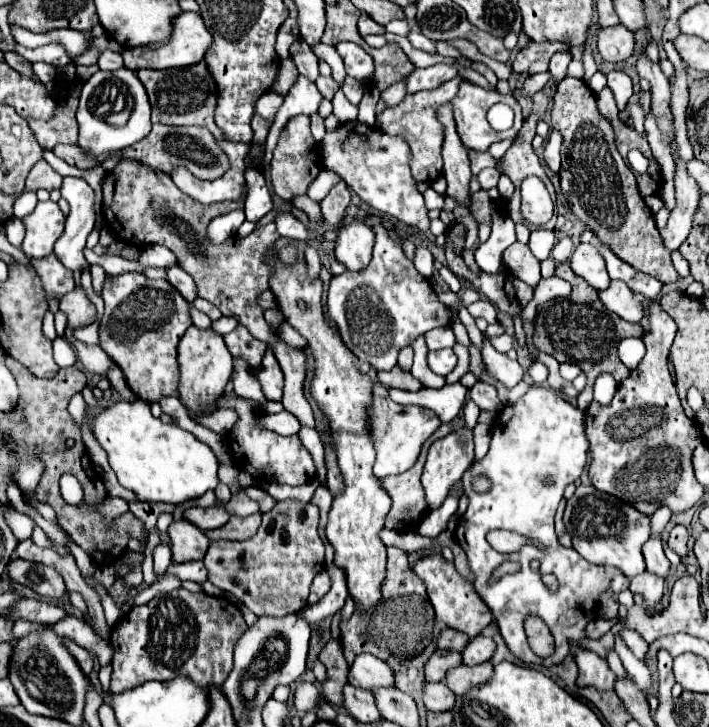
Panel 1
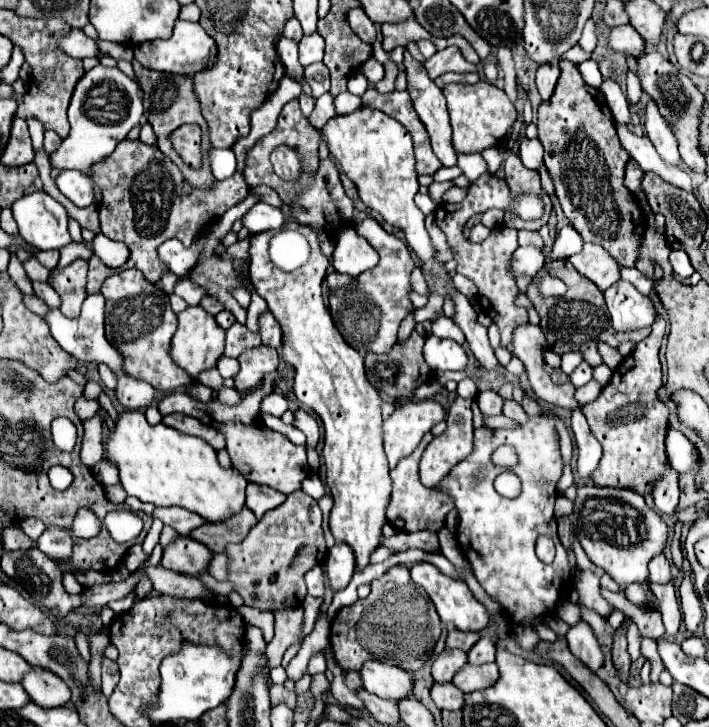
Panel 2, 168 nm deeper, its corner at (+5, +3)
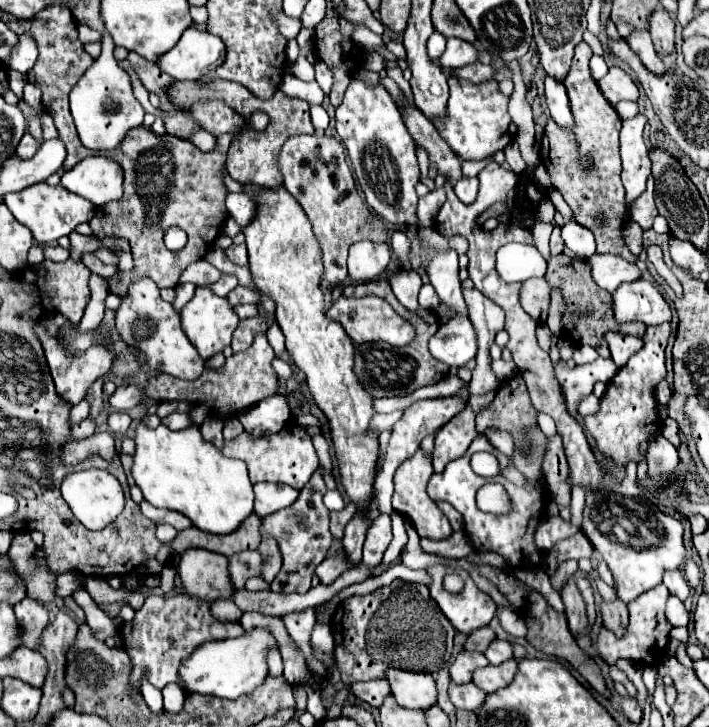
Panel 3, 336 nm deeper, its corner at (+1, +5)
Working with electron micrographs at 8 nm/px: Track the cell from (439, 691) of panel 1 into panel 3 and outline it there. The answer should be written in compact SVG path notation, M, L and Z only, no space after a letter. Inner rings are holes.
M472 682L468 684L450 684L450 700L456 708L462 710L476 710L484 704L486 694Z

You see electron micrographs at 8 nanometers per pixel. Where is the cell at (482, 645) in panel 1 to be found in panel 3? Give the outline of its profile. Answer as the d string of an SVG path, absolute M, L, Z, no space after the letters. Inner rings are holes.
M494 640L488 650L484 652L486 658L490 660L490 664L500 664L512 658L512 644L506 640Z

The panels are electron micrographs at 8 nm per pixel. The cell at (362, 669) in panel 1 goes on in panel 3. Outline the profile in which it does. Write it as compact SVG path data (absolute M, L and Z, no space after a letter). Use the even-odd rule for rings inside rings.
M390 668L386 674L392 696L404 708L418 708L428 710L436 704L438 690L432 674L424 672L404 672L398 668Z

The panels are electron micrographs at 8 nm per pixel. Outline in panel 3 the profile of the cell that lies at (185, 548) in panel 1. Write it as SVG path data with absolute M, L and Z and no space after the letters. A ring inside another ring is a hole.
M190 550L180 556L178 574L184 590L204 602L232 598L236 588L228 576L228 558L208 550Z

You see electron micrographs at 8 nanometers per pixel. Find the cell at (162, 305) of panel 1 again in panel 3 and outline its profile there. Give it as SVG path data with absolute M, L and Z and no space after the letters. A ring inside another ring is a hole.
M144 278L130 286L128 296L122 298L122 306L116 310L116 328L122 340L134 352L142 354L146 364L156 372L164 372L182 380L196 380L206 366L206 362L196 356L196 348L192 348L188 336L184 336L180 318L174 312L172 304L160 298L158 286L152 284L152 280Z

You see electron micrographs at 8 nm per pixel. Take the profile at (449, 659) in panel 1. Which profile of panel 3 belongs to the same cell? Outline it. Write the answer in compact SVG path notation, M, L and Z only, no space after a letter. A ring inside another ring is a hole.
M462 650L454 664L450 666L450 676L456 684L466 684L472 680L472 672L476 668L482 668L482 666L488 666L490 662L486 660L486 656L482 652L468 652L468 650Z

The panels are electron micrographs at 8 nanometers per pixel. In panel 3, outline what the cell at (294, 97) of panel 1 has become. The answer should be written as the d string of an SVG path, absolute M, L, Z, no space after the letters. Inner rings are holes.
M282 10L280 12L274 12L272 14L272 20L274 20L274 24L278 24L280 34L286 36L288 40L292 40L292 38L298 36L298 32L300 32L300 20L292 20L292 16L284 14Z

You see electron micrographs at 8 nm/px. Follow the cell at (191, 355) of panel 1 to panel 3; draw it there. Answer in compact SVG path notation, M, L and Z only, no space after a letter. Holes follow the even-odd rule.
M198 286L194 298L182 310L184 334L196 346L198 354L204 360L216 352L222 352L226 346L230 346L230 338L232 338L232 332L236 330L238 322L240 322L240 318L234 312L232 304L228 304L228 298L220 298L214 292L208 292L208 286Z

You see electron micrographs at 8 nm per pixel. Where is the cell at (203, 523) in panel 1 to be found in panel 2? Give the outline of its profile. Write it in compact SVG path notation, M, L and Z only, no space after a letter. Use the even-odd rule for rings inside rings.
M176 506L174 508L156 508L152 516L160 518L164 524L172 526L182 536L188 536L194 528L198 528L198 526L202 526L202 524L208 522L208 520L204 520L198 514L188 512L184 508L176 508Z

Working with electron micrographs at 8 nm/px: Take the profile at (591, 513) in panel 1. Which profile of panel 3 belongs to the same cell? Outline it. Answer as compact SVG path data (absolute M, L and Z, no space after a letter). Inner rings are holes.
M636 462L626 464L626 478L622 482L586 494L582 532L606 560L614 574L618 598L626 604L658 586L666 570L680 570L686 558L682 540L684 528L680 520L660 512L658 506L654 506L654 502L638 488Z

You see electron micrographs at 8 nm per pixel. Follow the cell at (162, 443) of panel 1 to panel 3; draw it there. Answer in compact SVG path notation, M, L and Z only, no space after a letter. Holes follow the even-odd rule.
M140 424L138 426L138 430L136 430L136 438L134 438L134 442L136 442L136 454L134 454L134 466L132 466L132 476L134 476L134 480L136 480L136 484L142 488L142 492L144 492L144 498L152 504L152 506L156 506L156 508L168 508L168 510L176 510L176 512L180 512L180 514L184 514L184 516L188 516L188 520L192 520L192 524L196 526L196 528L200 528L202 532L208 532L208 534L228 534L228 532L234 532L252 512L254 512L254 492L252 492L252 482L248 480L248 470L246 470L246 464L242 462L242 460L234 460L234 458L226 458L214 444L210 444L210 442L206 442L204 438L202 438L202 434L200 434L200 428L196 426L196 424L192 424L192 426L188 426L188 428L184 428L184 430L178 430L178 432L174 432L174 430L170 430L168 426L158 426L158 428L154 428L154 430L150 430L150 428L146 428L144 424Z

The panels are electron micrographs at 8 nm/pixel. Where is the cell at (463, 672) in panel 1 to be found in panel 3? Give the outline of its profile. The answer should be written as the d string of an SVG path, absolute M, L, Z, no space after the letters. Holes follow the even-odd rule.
M508 660L508 662L498 664L498 666L478 668L474 672L472 682L476 682L478 688L482 688L486 694L492 694L492 692L496 692L500 688L506 688L514 680L516 672L518 672L516 660Z

